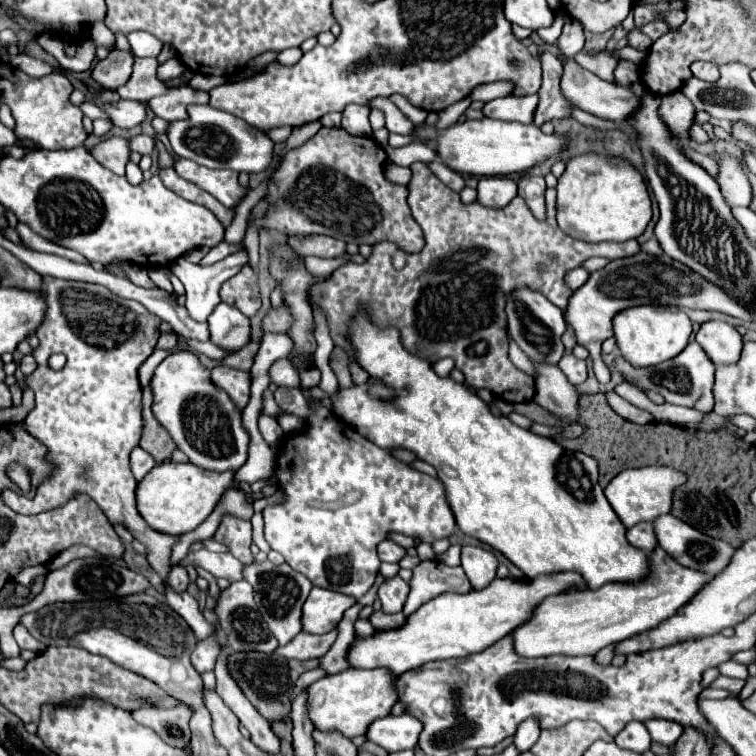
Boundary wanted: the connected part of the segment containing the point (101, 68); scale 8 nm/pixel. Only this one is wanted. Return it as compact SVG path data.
M113 50L109 56L101 62L91 72L91 78L103 86L107 92L115 92L119 86L123 86L133 72L133 54Z

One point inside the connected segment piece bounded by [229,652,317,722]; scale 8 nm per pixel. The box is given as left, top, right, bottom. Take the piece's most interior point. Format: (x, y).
(268, 680)

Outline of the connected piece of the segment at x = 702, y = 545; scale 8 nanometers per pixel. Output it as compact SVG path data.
M671 514L659 516L653 524L655 524L655 534L657 534L657 540L659 540L659 546L665 552L669 552L669 556L673 556L685 568L693 568L693 570L705 572L705 574L719 574L729 564L729 560L735 552L735 548L731 548L725 540L705 536L703 532L695 530L693 526L685 524L683 520L677 520Z

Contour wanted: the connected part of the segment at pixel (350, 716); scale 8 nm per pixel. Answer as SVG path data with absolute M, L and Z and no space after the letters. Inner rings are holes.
M347 668L339 674L325 676L307 688L307 712L315 730L331 732L337 730L347 738L355 738L367 732L369 724L377 718L385 718L391 706L397 702L393 690L395 676L389 676L385 668L377 670L357 670Z

